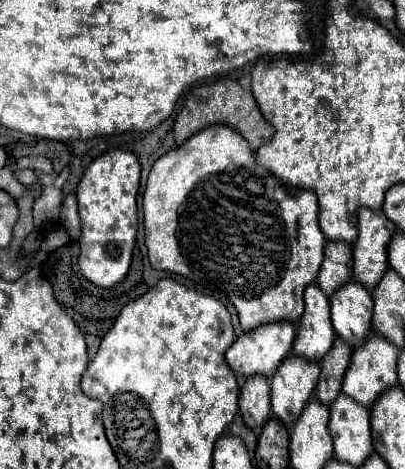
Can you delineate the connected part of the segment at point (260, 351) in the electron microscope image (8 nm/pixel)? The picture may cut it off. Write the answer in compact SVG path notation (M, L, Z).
M267 322L265 326L257 326L257 330L249 330L243 332L227 350L225 358L227 364L231 366L231 370L235 374L239 374L241 378L253 376L253 374L263 374L263 376L273 376L273 372L277 370L277 366L285 360L285 356L289 356L291 346L295 340L295 324L293 322Z

